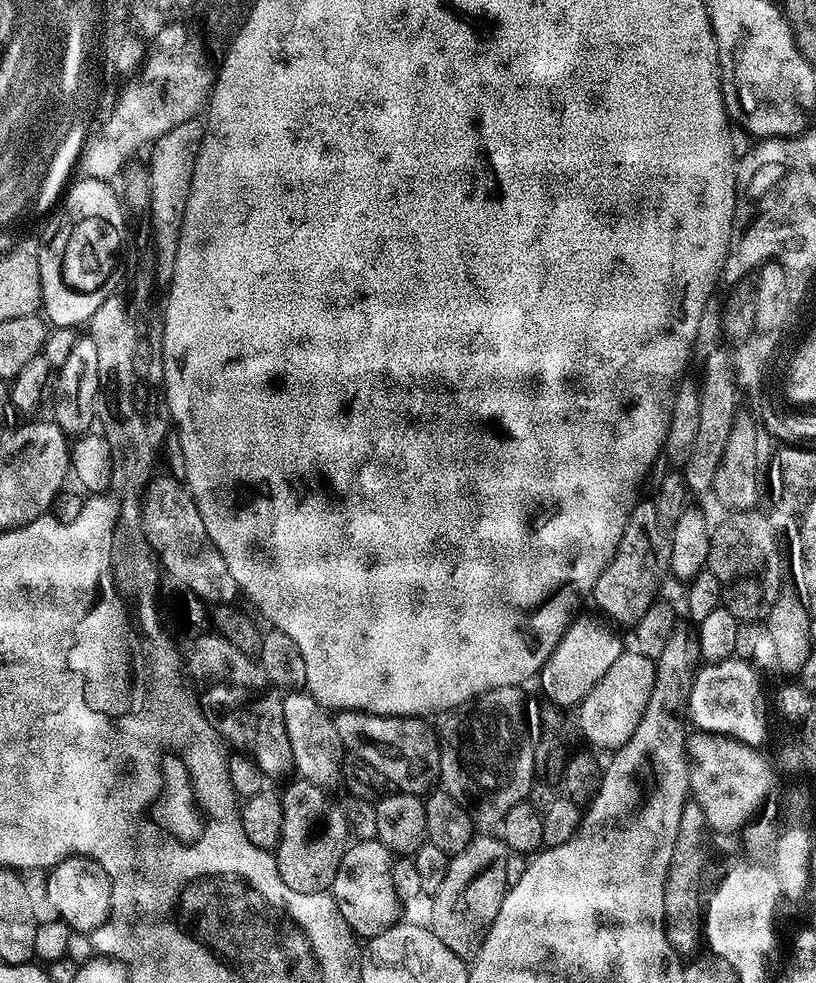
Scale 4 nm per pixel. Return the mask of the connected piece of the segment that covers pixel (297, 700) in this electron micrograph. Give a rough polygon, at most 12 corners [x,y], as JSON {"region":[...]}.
{"region":[[305,691],[283,697],[297,775],[329,782],[344,747],[333,715]]}

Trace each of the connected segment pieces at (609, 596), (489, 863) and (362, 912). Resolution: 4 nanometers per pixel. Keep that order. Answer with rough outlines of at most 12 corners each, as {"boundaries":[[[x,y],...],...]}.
{"boundaries":[[[657,501],[632,507],[591,599],[635,626],[669,579]],[[476,834],[430,900],[433,934],[475,960],[510,887],[510,849]],[[357,839],[330,895],[357,937],[402,911],[393,852]]]}

